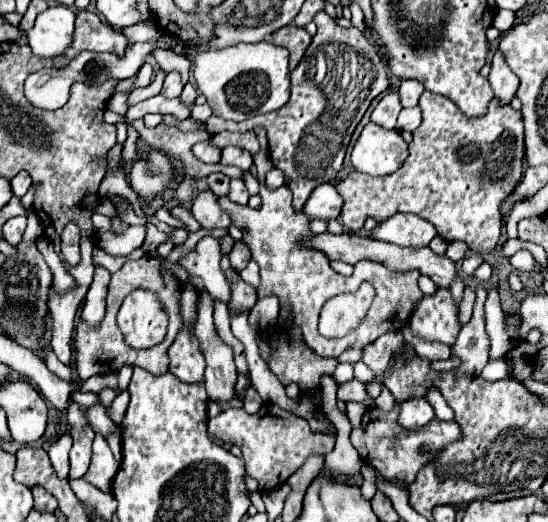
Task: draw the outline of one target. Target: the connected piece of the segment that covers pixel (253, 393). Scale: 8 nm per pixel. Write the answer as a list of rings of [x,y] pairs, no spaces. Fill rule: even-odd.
[[[250,387],[245,391],[242,402],[243,408],[249,414],[255,414],[264,404],[262,398],[253,387]]]

